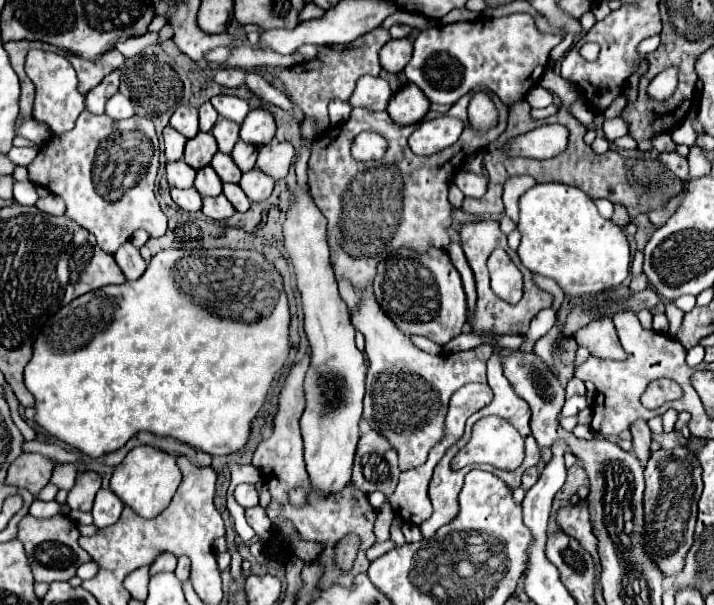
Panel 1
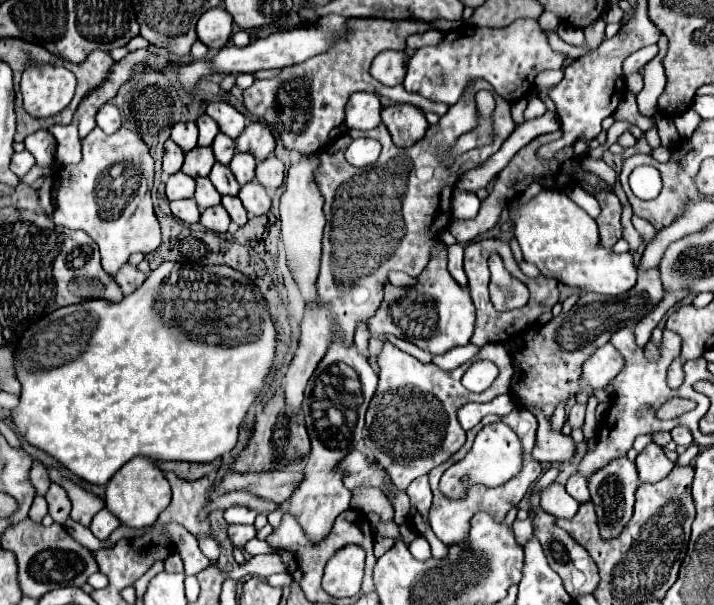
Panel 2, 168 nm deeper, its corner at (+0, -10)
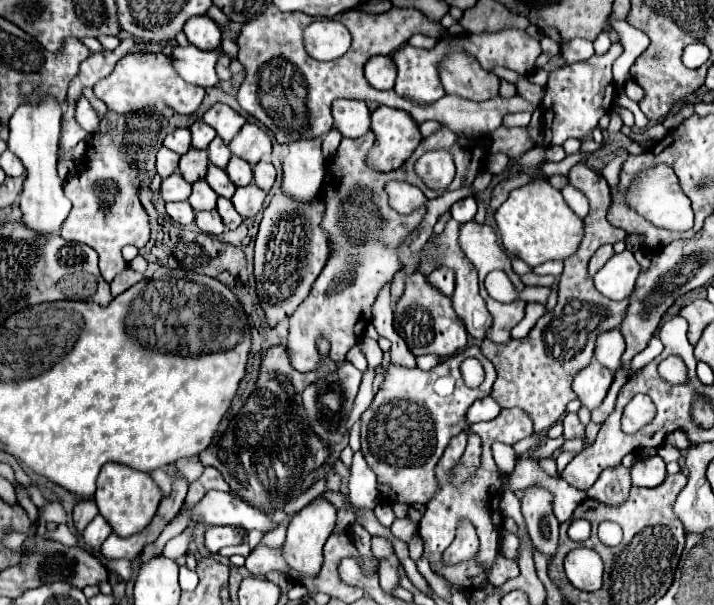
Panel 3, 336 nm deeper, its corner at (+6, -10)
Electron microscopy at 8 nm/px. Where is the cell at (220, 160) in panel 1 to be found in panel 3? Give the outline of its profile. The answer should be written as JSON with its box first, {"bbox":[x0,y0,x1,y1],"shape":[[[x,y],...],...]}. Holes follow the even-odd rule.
{"bbox":[206,164,236,198],"shape":[[[214,164],[208,166],[208,174],[206,174],[206,182],[210,184],[210,188],[224,198],[232,198],[236,186],[230,182],[230,178],[226,176],[226,172],[222,168],[216,168]]]}

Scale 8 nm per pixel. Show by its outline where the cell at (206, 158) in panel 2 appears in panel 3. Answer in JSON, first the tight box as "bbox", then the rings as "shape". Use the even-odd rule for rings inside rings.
{"bbox":[180,148,208,184],"shape":[[[190,148],[180,158],[180,174],[190,184],[202,180],[206,176],[206,170],[208,170],[208,154],[206,154],[206,150]]]}

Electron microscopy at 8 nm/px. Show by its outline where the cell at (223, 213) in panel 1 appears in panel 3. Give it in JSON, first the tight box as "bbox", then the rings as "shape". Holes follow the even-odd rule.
{"bbox":[194,210,224,236],"shape":[[[216,210],[198,212],[194,222],[196,222],[196,226],[198,226],[202,232],[206,232],[206,234],[212,234],[212,236],[216,236],[216,234],[222,234],[222,232],[224,232],[222,218],[218,216],[218,212],[216,212]]]}

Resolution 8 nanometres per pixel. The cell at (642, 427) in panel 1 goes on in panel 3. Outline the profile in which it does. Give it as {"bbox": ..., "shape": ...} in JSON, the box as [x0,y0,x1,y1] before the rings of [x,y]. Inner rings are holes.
{"bbox":[630,456,666,488],"shape":[[[646,456],[638,458],[630,472],[632,472],[632,486],[654,488],[662,484],[666,478],[666,464],[660,456]]]}

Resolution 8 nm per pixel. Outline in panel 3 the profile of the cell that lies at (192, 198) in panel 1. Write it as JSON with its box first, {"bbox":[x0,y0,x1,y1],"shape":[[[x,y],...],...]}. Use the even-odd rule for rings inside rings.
{"bbox":[166,202,194,226],"shape":[[[168,202],[166,204],[166,212],[178,224],[186,226],[186,224],[194,222],[194,210],[190,208],[188,202]]]}

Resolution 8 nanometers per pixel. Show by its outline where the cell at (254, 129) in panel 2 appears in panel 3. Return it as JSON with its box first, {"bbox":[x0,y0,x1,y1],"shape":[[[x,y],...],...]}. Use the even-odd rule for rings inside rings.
{"bbox":[228,124,272,166],"shape":[[[244,124],[242,130],[234,136],[234,140],[228,144],[228,148],[232,150],[234,156],[254,166],[266,154],[272,152],[272,142],[270,142],[270,136],[256,124]]]}

